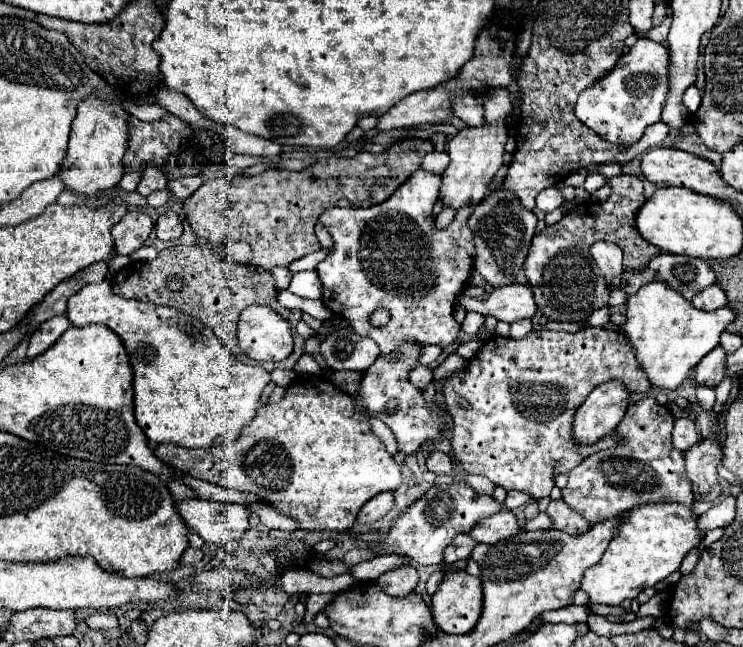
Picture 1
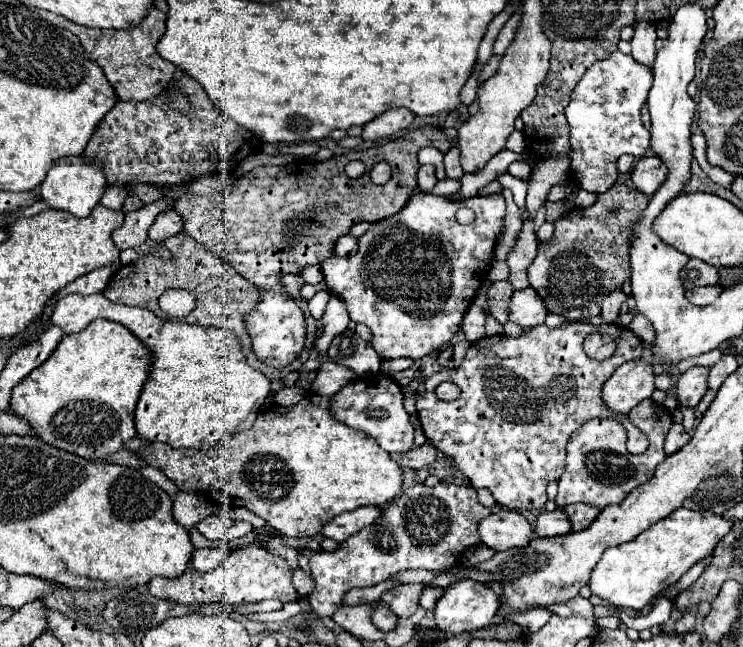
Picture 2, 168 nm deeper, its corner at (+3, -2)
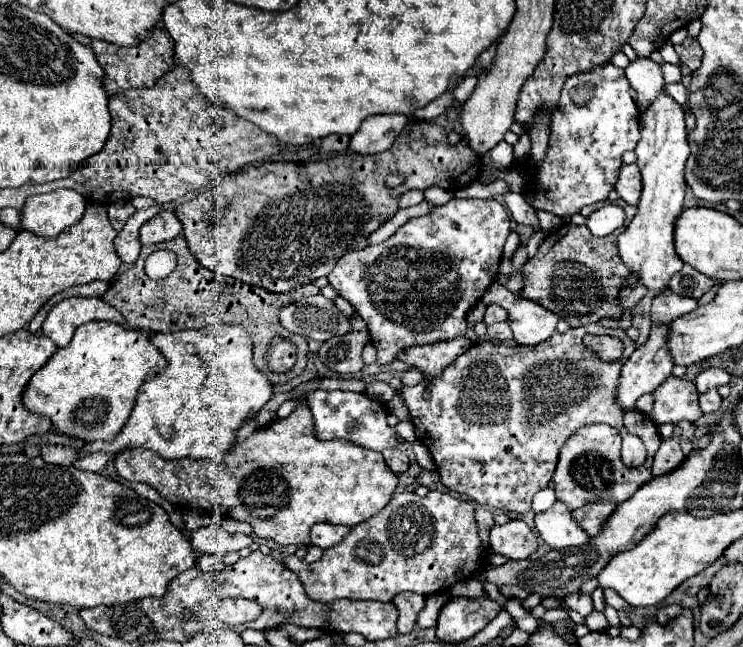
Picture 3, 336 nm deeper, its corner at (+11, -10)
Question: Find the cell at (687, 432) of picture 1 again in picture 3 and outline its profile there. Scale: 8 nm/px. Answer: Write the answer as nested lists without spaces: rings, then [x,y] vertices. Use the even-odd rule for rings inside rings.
[[[674,434],[674,436],[662,440],[662,444],[654,456],[652,472],[654,472],[654,476],[666,474],[666,472],[674,470],[676,466],[680,466],[682,460],[684,460],[684,452],[680,448],[680,436]]]

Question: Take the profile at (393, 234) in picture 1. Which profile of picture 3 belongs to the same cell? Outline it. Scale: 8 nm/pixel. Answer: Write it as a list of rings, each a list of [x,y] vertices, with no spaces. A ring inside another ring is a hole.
[[[454,198],[434,212],[410,218],[386,242],[368,246],[366,250],[348,252],[328,274],[330,286],[338,296],[346,298],[356,314],[366,322],[372,344],[376,348],[376,364],[394,362],[396,354],[412,346],[426,346],[452,340],[468,330],[466,314],[482,298],[486,288],[498,276],[500,252],[510,234],[510,216],[498,200],[462,200]]]

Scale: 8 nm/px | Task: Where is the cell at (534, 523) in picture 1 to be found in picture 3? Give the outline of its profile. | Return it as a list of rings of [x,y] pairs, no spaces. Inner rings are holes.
[[[554,502],[550,510],[536,514],[534,520],[540,538],[550,548],[562,550],[570,546],[582,546],[590,540],[588,534],[584,534],[584,530],[572,520],[572,512],[562,502]]]

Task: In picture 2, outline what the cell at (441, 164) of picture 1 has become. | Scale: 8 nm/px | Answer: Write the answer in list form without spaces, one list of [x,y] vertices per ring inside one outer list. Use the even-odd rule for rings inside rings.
[[[430,164],[420,166],[420,170],[418,170],[418,188],[420,188],[422,192],[426,192],[426,190],[434,188],[436,182],[438,182],[438,180],[436,180],[436,176],[434,176],[434,166],[430,166]]]

